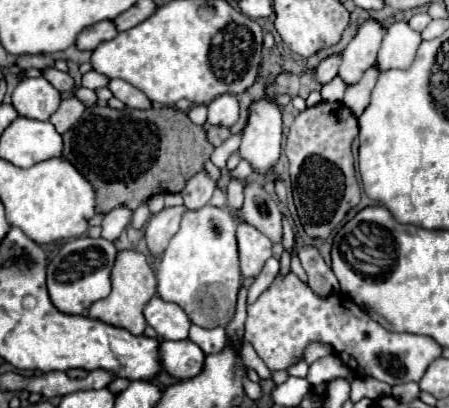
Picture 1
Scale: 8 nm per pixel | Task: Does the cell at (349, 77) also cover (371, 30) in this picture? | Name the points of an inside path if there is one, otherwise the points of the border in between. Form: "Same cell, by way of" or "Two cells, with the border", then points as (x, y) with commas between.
Same cell, by way of (361, 54)

